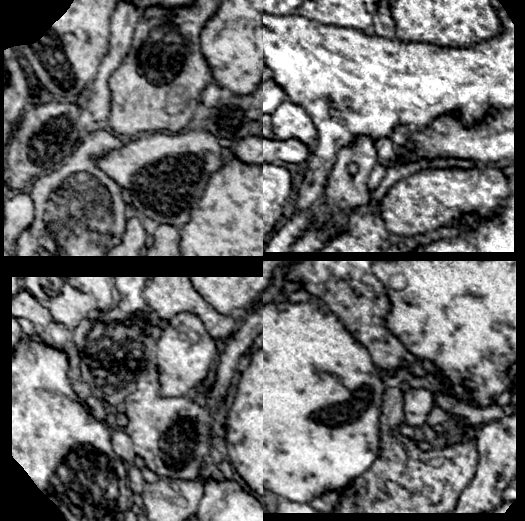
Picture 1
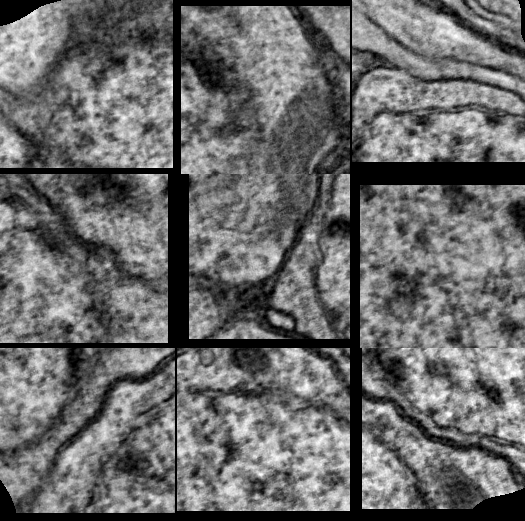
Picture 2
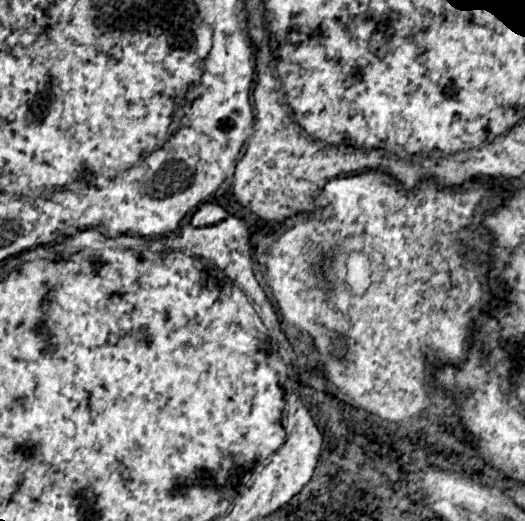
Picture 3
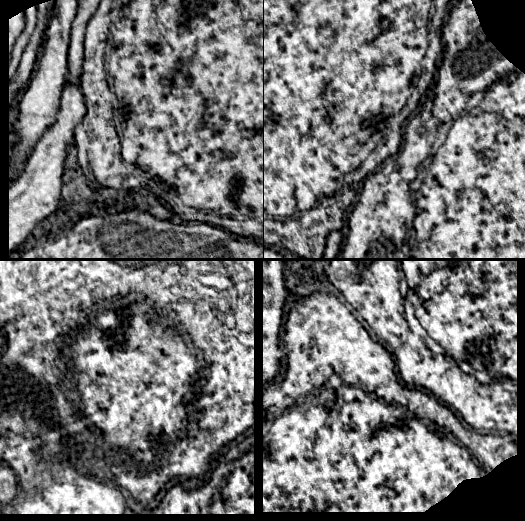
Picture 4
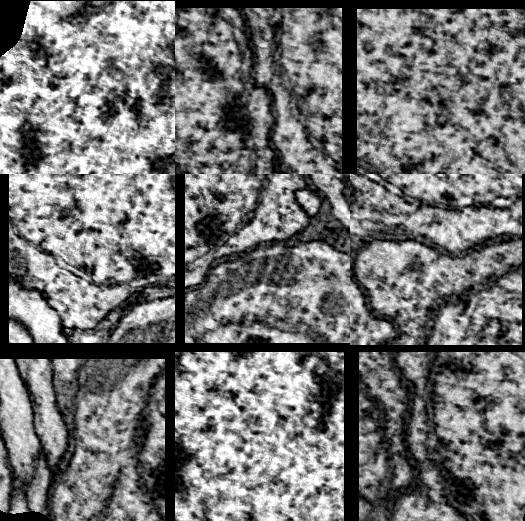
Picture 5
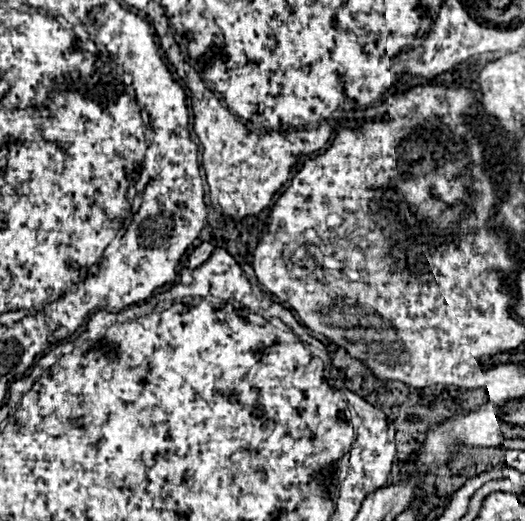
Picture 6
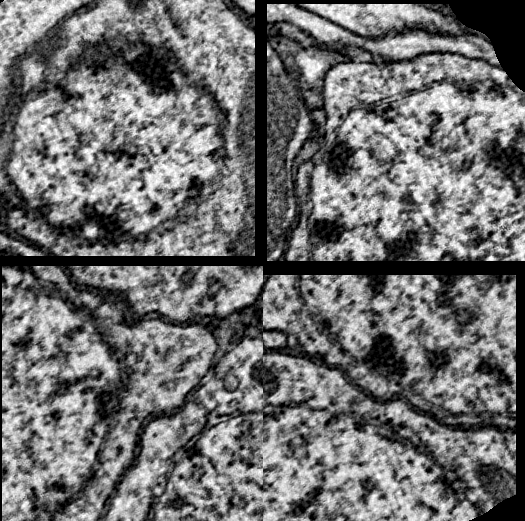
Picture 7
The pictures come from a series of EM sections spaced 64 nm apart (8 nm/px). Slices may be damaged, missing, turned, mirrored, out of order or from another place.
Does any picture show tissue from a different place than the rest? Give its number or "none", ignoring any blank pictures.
1

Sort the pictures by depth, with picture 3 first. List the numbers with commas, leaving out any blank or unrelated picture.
3, 6, 4, 2, 7, 5

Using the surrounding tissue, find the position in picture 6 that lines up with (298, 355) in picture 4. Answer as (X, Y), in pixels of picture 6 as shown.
(272, 162)

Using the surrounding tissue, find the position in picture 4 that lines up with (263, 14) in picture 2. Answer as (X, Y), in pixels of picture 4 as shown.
(3, 286)

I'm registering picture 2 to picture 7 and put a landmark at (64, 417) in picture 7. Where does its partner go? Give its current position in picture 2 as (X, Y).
(35, 358)

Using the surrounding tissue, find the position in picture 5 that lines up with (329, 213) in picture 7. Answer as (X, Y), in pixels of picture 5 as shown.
(194, 239)

